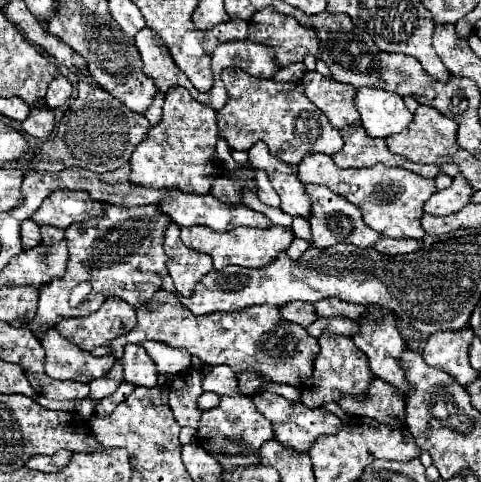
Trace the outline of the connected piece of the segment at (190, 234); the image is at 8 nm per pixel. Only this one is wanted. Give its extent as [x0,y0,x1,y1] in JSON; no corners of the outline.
[180,226,294,270]

